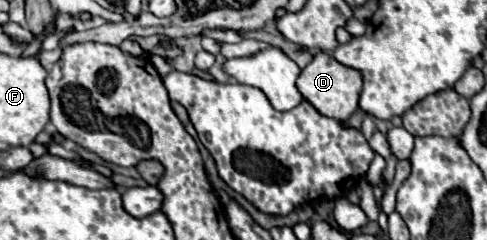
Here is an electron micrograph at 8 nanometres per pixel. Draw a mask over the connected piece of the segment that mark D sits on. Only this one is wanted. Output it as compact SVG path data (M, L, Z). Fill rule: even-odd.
M326 53L314 55L312 63L306 69L302 69L296 85L298 85L298 91L302 93L302 97L324 117L330 117L336 121L346 121L346 119L350 119L350 115L354 115L358 111L358 95L362 89L362 77L354 69L342 67L334 57L330 57Z

